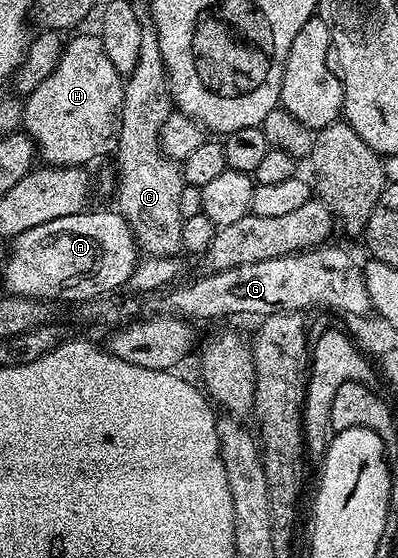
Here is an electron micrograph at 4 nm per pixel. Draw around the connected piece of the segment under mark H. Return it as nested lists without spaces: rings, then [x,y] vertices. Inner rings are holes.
[[[81,34],[73,39],[70,37],[55,72],[51,72],[51,76],[47,76],[26,97],[22,107],[22,127],[33,139],[36,151],[46,165],[84,167],[101,156],[110,155],[116,149],[122,128],[124,95],[124,77],[107,57],[100,37],[95,34]]]

